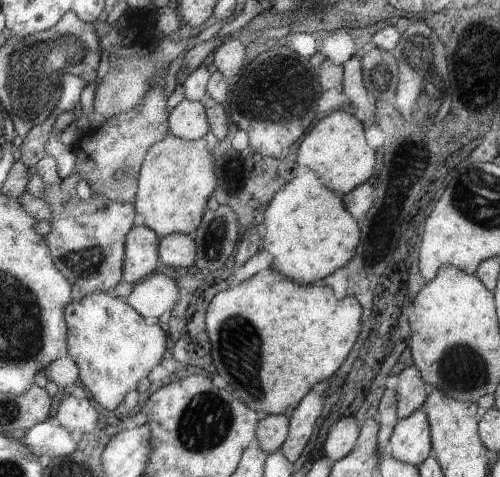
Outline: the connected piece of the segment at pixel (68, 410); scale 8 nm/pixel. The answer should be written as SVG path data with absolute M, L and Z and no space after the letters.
M69 396L61 402L55 418L59 420L57 422L59 426L65 426L77 436L81 432L93 432L99 422L99 414L93 402L89 398L75 398L75 396Z

